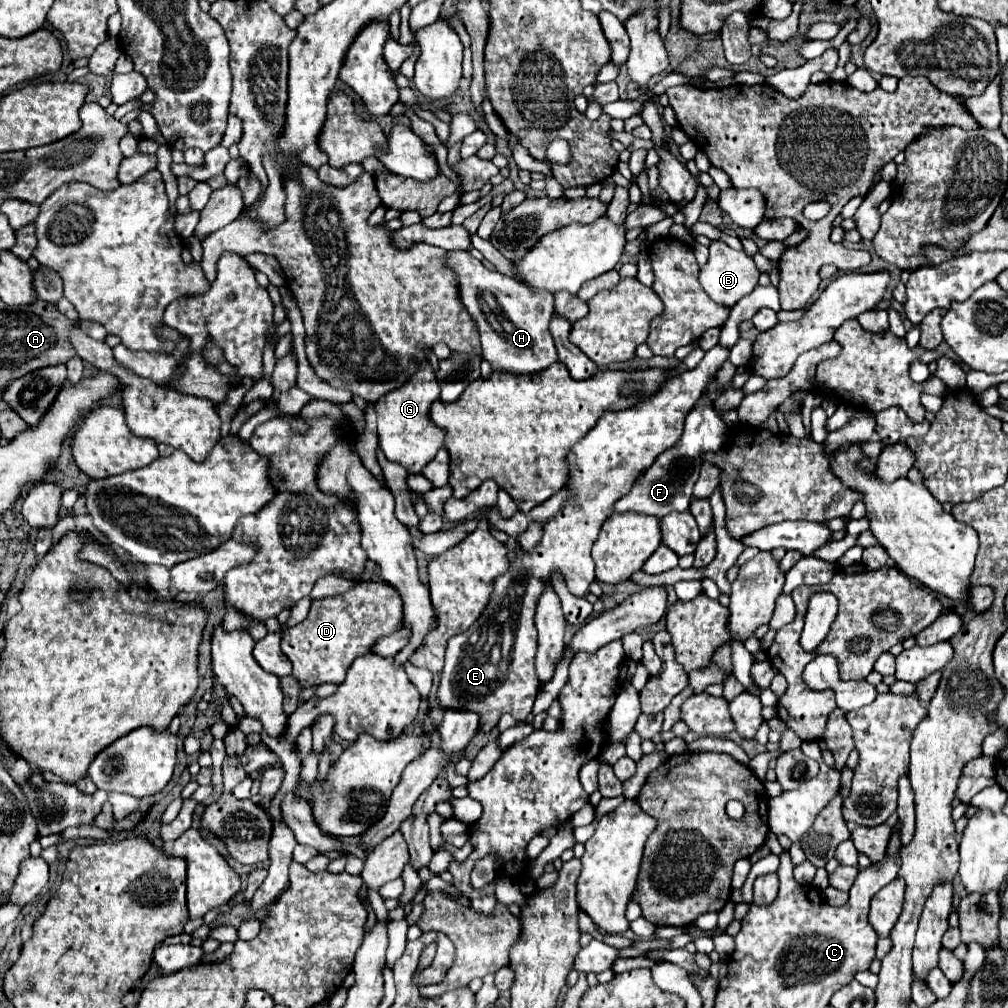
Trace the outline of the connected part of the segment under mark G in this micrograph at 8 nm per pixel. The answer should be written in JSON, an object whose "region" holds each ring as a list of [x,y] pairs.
{"region":[[[424,363],[422,369],[418,369],[404,387],[388,393],[386,397],[380,397],[374,405],[378,413],[380,449],[388,461],[402,465],[410,475],[422,473],[426,463],[430,463],[436,457],[438,449],[444,445],[444,429],[430,421],[430,407],[438,397],[440,387],[436,383],[436,375],[432,367]]]}

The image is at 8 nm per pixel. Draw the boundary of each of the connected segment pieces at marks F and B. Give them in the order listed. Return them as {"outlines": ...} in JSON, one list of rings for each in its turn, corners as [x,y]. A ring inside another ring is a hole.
{"outlines":[[[[700,399],[686,417],[686,427],[684,427],[680,441],[672,449],[668,449],[666,453],[656,457],[654,465],[650,465],[650,469],[646,469],[636,479],[630,493],[626,493],[624,497],[620,497],[614,503],[614,511],[618,511],[618,513],[636,511],[636,513],[654,515],[658,519],[662,519],[664,515],[668,515],[672,511],[686,511],[690,505],[690,499],[692,499],[694,483],[700,473],[700,465],[702,465],[700,457],[704,453],[714,453],[714,451],[722,449],[722,445],[726,441],[726,433],[728,433],[728,425],[720,419],[720,413],[708,401]]],[[[711,241],[710,243],[710,259],[708,263],[700,269],[700,283],[702,283],[702,289],[716,301],[716,303],[722,303],[726,307],[732,307],[734,303],[738,303],[744,295],[748,295],[754,285],[758,285],[758,277],[760,277],[760,271],[756,267],[756,263],[746,255],[746,253],[740,253],[740,251],[734,251],[732,247],[728,247],[726,243],[722,241]]]]}

